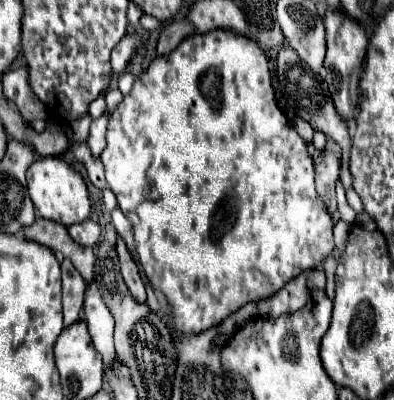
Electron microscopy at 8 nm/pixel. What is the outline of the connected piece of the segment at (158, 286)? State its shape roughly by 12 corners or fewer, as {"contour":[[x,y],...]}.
{"contour":[[267,54],[135,78],[101,160],[173,328],[321,266],[333,220]]}

